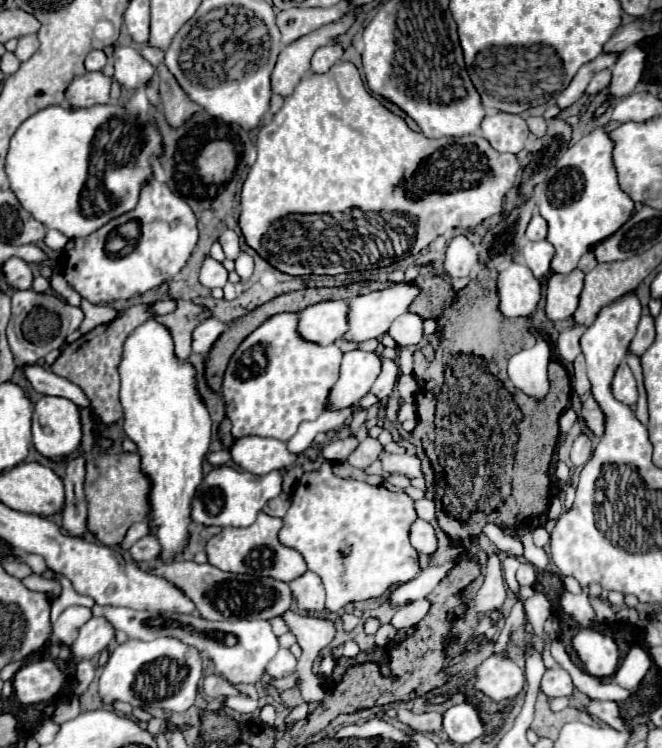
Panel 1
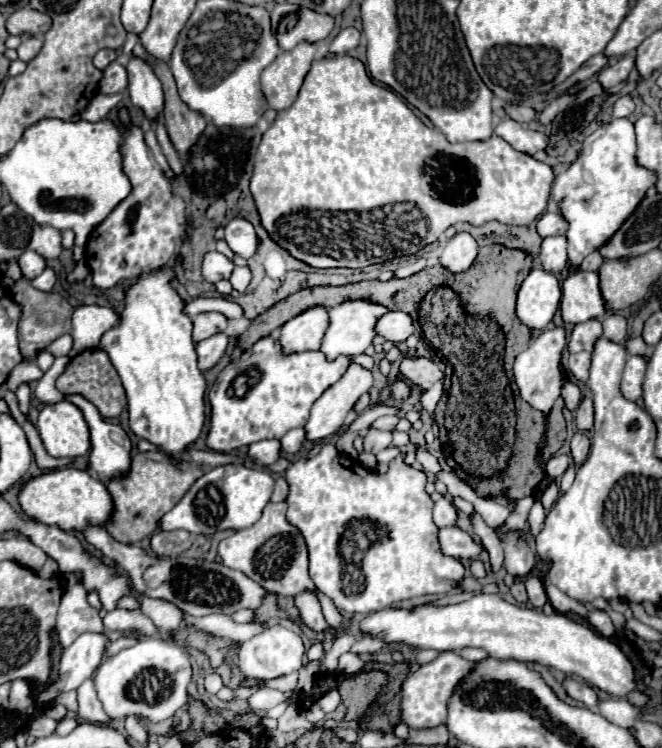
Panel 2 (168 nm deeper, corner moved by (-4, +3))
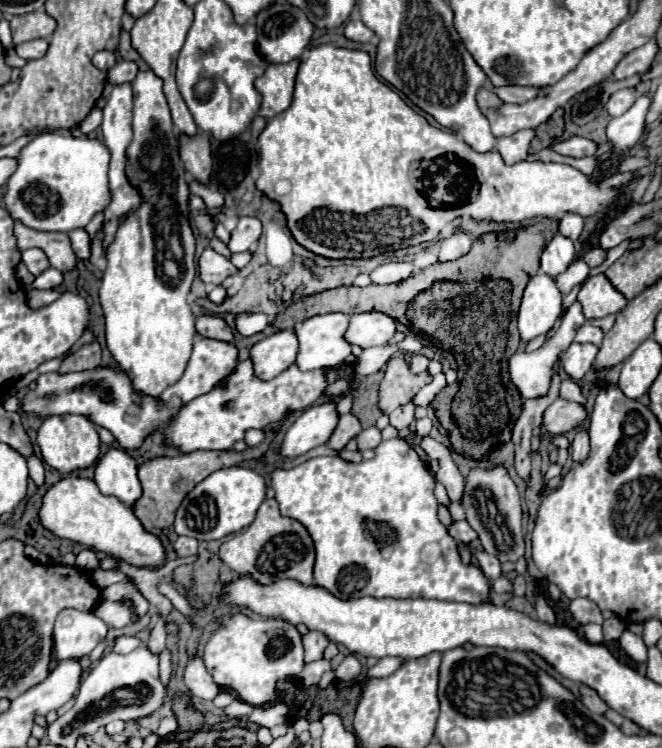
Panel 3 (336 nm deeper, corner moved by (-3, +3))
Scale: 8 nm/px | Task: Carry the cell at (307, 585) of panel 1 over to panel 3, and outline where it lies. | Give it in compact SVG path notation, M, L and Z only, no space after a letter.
M309 630L307 634L303 634L303 646L305 646L305 662L311 660L319 660L323 656L325 646L329 644L327 636L321 636L321 632L313 632Z

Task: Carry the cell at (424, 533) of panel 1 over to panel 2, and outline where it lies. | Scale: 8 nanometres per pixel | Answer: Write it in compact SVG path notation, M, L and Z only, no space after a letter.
M440 528L438 540L442 544L442 552L446 552L446 556L452 556L452 558L474 560L484 552L482 544L474 542L470 534L466 534L460 528Z

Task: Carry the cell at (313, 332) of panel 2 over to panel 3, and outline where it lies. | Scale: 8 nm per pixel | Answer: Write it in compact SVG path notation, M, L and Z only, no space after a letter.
M293 328L275 332L257 342L249 356L253 360L255 374L263 380L271 380L297 360L297 332L293 332Z

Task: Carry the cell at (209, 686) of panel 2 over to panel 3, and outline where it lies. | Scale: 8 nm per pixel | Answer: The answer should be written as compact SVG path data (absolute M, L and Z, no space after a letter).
M197 654L189 657L185 669L185 684L193 696L203 700L213 700L221 691L221 687L213 682L203 660Z

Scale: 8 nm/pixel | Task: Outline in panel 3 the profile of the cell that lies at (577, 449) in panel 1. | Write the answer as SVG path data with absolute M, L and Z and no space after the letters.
M579 430L571 442L571 458L575 462L583 462L589 454L589 434L585 430Z

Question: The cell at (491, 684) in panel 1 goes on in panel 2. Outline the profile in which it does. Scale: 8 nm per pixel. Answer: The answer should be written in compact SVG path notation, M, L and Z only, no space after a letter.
M440 652L438 658L434 658L428 664L422 664L416 672L410 672L402 686L400 686L400 708L402 708L402 722L412 730L426 730L436 728L446 722L446 700L450 698L450 692L454 692L454 684L466 676L466 668L470 668L470 662L464 660L456 652Z

